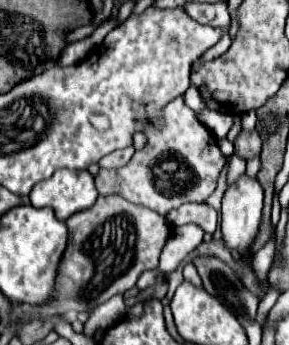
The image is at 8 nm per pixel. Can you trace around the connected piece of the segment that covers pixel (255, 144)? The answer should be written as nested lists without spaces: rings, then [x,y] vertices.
[[[241,132],[235,140],[235,152],[239,156],[243,156],[245,160],[251,160],[255,156],[259,156],[261,152],[261,138],[257,136],[257,132]]]

